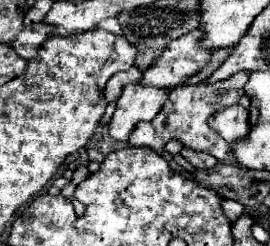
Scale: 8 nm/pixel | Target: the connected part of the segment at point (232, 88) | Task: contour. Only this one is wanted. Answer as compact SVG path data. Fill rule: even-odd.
M238 72L226 80L220 82L200 82L200 84L180 84L176 88L172 88L168 102L162 106L162 110L156 114L154 120L150 122L140 122L136 124L136 128L130 134L128 144L148 144L150 148L158 148L158 152L162 150L162 146L172 140L178 138L184 146L198 150L198 152L208 152L214 158L222 160L226 158L226 154L230 152L230 146L216 136L216 132L208 126L208 118L214 112L220 112L232 104L238 104L242 96L246 96L244 86L250 78L250 72Z

